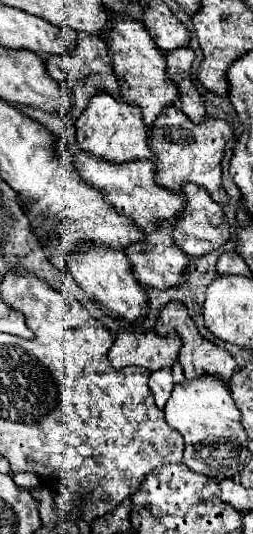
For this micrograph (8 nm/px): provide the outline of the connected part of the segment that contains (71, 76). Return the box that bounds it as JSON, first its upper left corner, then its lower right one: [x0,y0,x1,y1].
[45,32,119,114]

